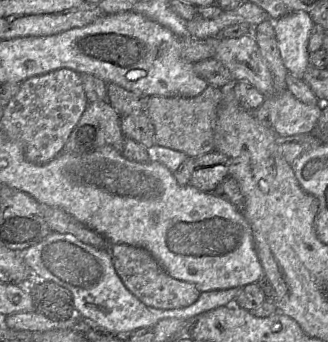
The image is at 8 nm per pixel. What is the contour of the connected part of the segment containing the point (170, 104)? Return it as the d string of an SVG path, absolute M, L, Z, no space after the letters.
M208 86L195 97L162 97L151 96L148 99L146 114L154 126L154 144L185 153L188 157L196 158L215 149L214 128L219 106L223 98L222 88Z

